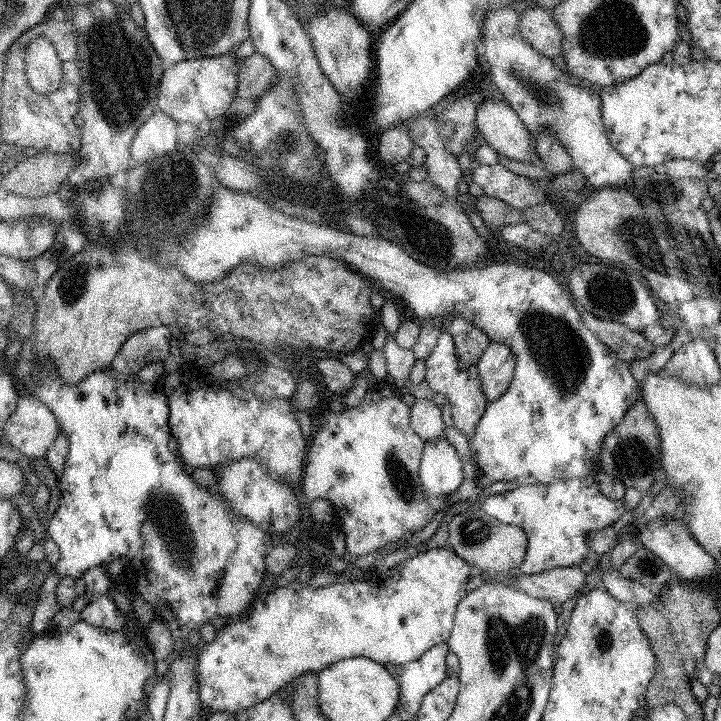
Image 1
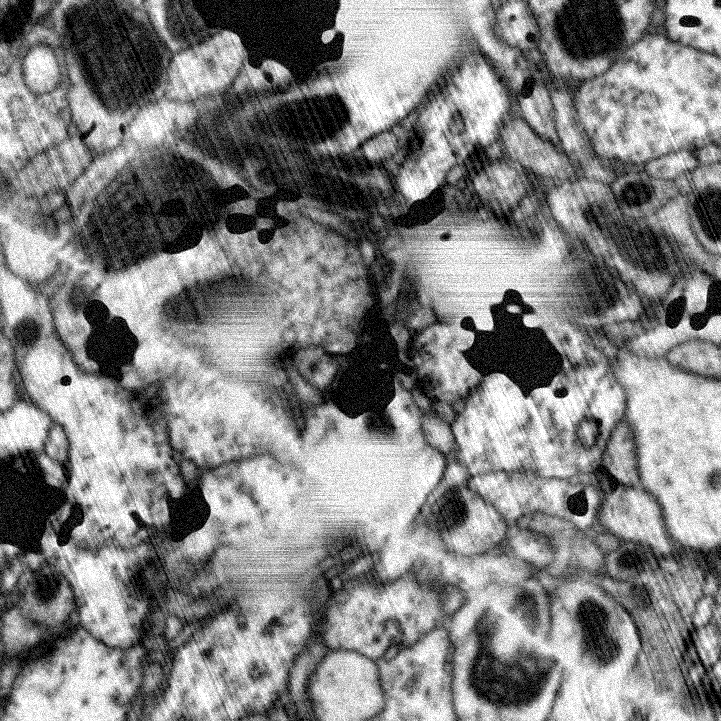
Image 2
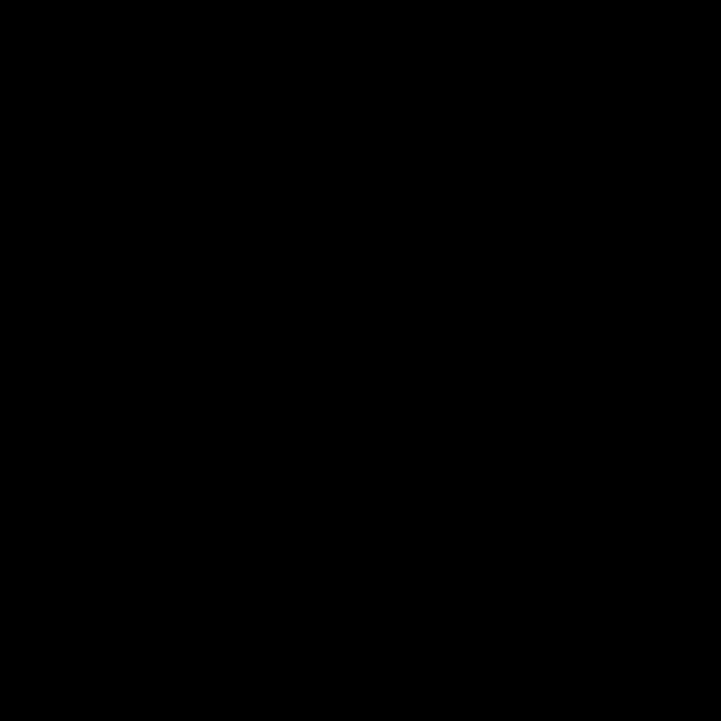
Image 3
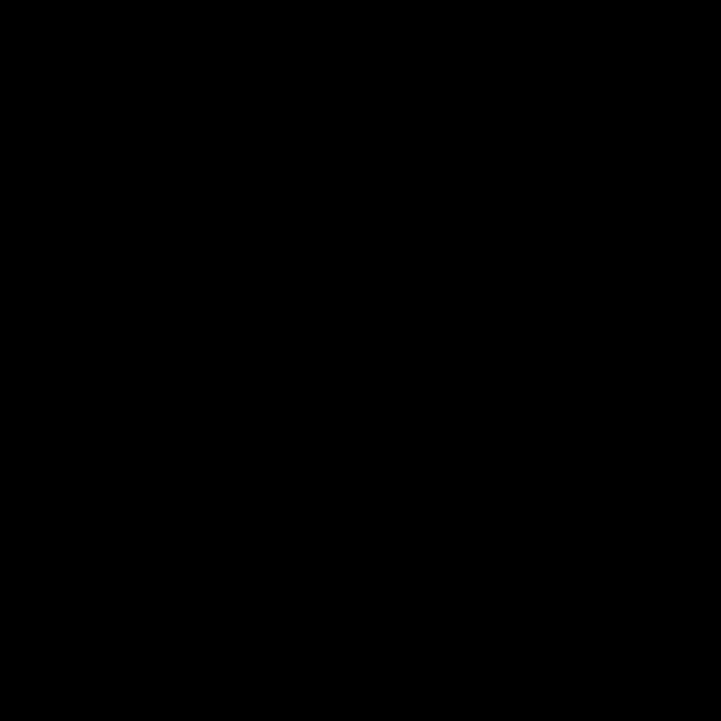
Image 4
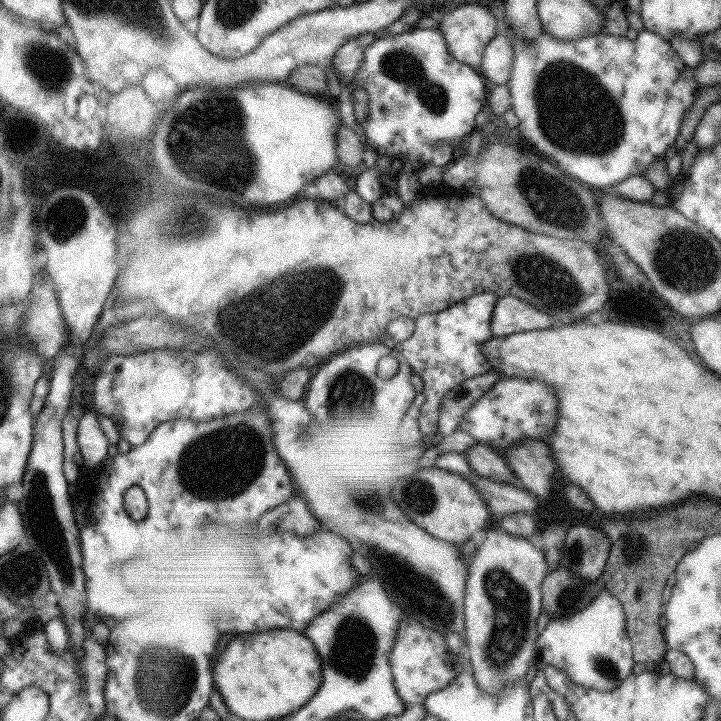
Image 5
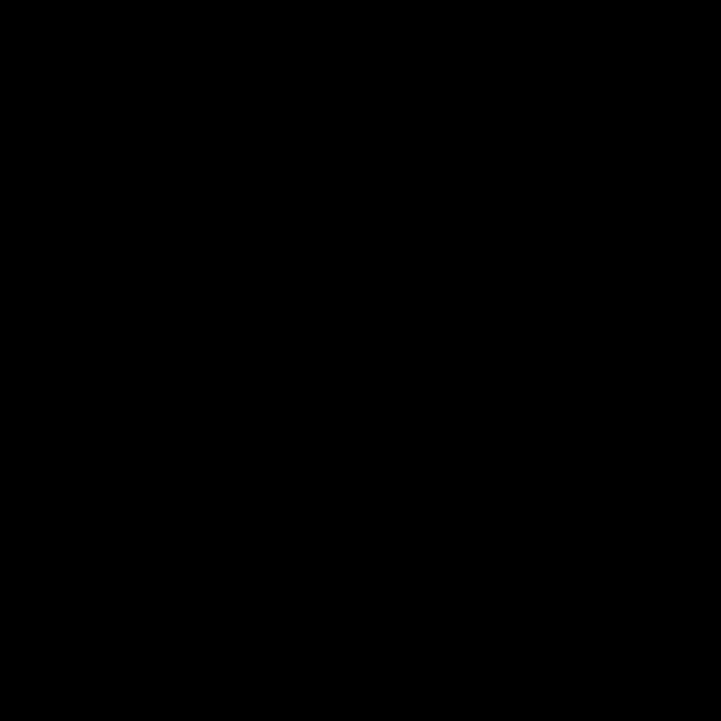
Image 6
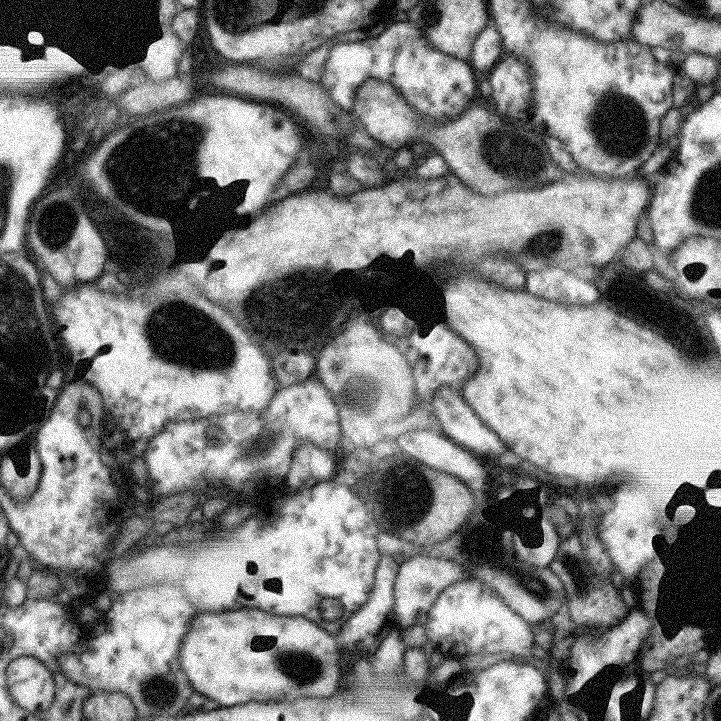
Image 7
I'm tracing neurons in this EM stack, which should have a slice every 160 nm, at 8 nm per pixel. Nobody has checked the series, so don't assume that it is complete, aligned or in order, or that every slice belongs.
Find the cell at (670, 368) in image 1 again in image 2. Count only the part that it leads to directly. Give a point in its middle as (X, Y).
(700, 358)

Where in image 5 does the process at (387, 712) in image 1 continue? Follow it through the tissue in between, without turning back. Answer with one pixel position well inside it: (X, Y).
(260, 676)

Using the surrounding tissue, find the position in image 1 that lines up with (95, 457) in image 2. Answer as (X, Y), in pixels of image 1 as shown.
(89, 451)

